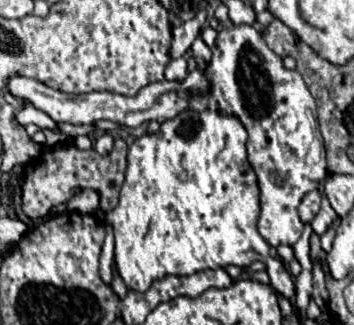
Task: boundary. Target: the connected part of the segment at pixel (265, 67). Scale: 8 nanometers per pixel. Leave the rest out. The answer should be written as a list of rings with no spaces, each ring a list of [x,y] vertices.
[[[243,24],[221,30],[211,52],[213,58],[205,68],[209,90],[191,96],[187,108],[195,112],[221,112],[225,116],[233,114],[241,120],[249,134],[247,162],[255,170],[259,186],[259,234],[269,246],[293,246],[303,232],[297,206],[329,174],[317,124],[317,104],[301,74],[287,70],[283,58],[251,26]]]

